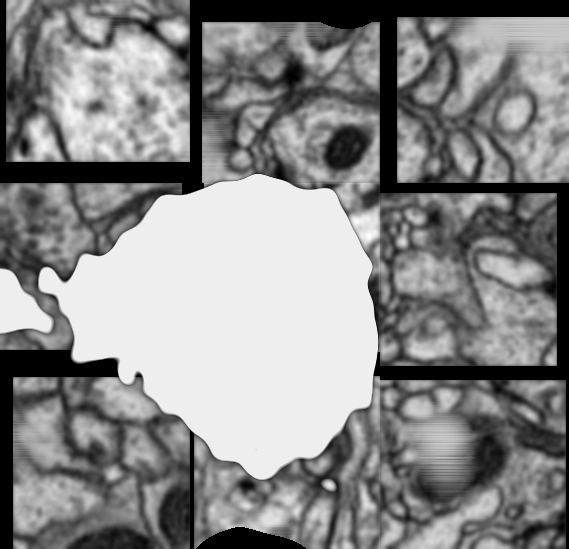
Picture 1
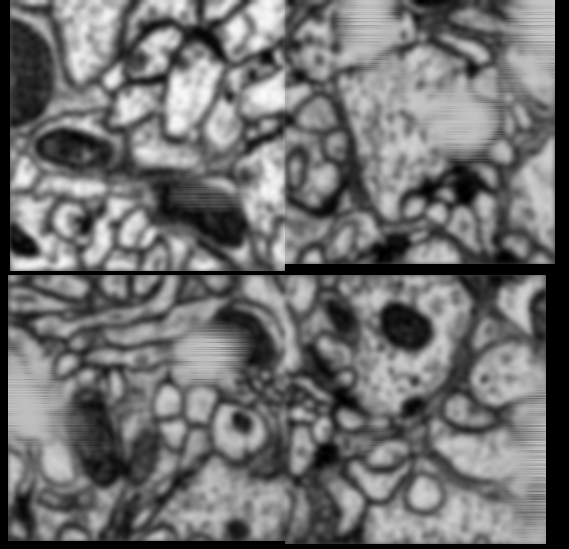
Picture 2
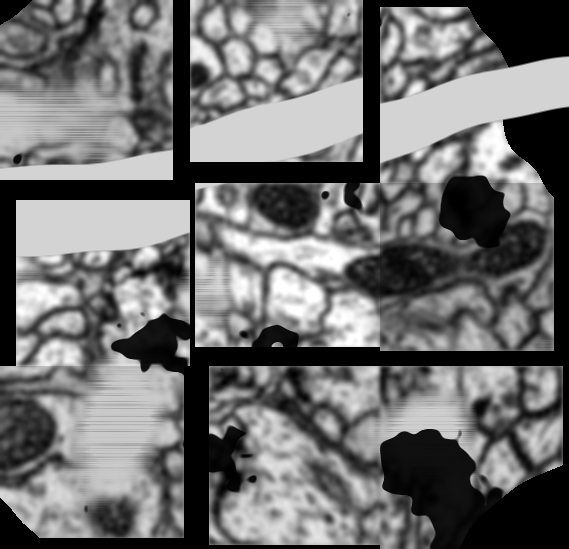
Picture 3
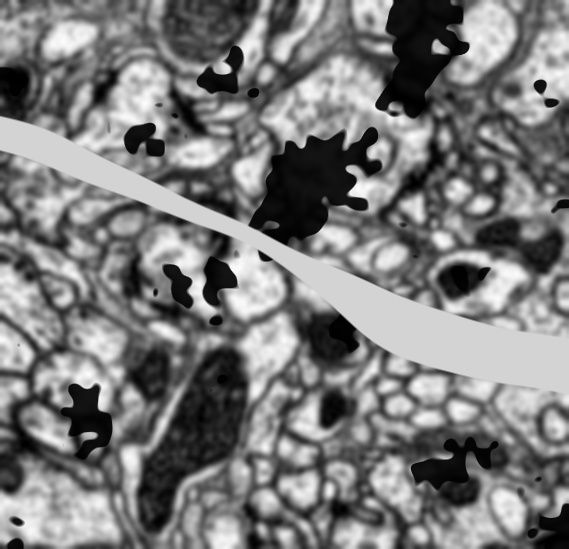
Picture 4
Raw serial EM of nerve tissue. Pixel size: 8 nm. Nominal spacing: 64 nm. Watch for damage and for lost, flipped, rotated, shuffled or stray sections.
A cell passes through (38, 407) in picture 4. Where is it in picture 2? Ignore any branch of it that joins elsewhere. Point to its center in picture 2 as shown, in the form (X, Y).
(149, 60)

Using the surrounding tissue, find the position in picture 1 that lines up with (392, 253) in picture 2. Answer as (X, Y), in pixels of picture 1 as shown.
(283, 171)

